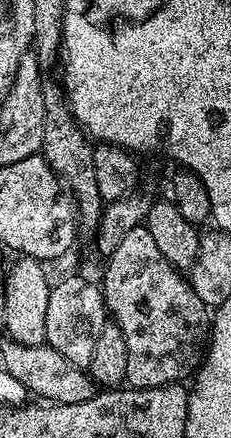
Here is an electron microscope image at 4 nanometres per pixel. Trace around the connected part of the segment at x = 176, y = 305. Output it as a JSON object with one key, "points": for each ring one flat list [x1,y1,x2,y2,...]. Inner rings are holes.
{"points":[[145,226,126,233,126,238,118,242,105,264,108,265,104,268,102,279,104,307,107,315,122,330,122,338,126,338,128,361,125,381,134,388,161,388,167,384,187,381,199,369,206,355,210,339,208,305,202,302,202,298,198,298,198,294,194,294,191,283,182,272,162,256,153,235]]}

